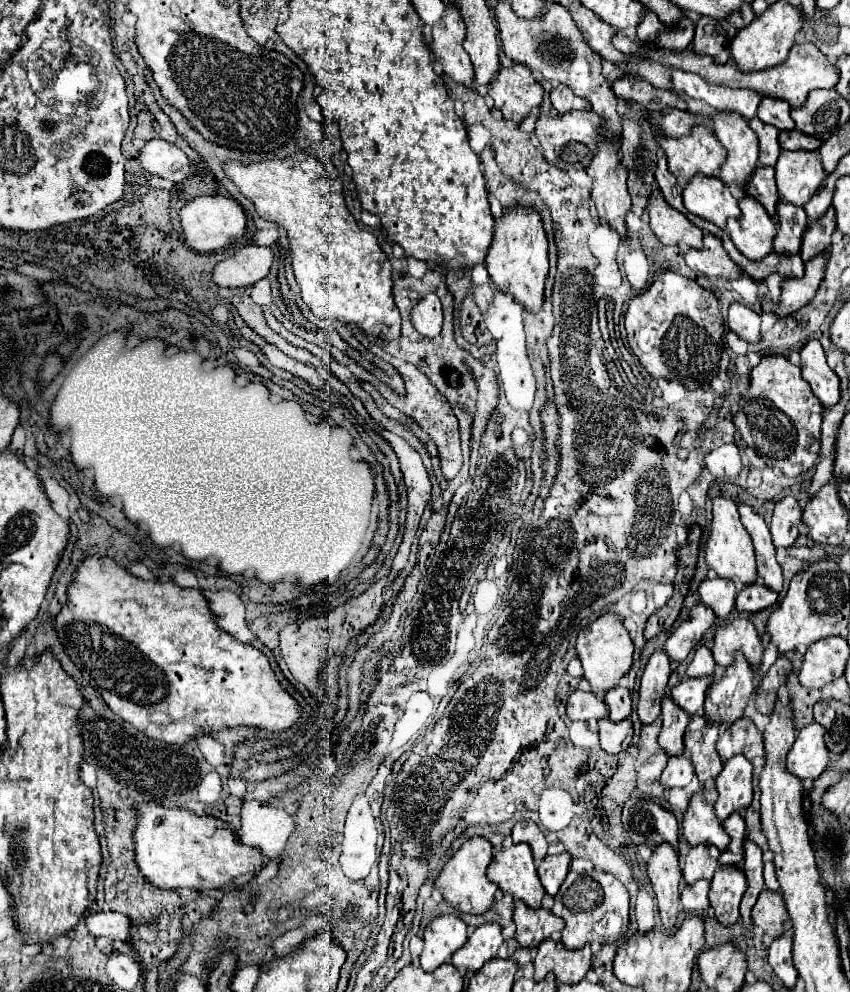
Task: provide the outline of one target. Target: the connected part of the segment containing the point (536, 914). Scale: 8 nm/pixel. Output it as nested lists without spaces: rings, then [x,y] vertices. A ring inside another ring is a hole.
[[[514,902],[514,924],[516,924],[516,940],[524,948],[536,948],[540,942],[550,938],[552,932],[564,928],[564,920],[554,916],[544,908],[530,908],[524,902]]]

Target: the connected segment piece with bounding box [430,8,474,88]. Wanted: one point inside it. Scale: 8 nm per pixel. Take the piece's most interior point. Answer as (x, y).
(448, 36)

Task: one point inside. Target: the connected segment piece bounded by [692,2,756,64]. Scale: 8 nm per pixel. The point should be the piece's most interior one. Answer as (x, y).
(713, 37)

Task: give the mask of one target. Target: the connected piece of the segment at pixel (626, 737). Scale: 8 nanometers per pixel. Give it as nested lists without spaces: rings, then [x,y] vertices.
[[[604,718],[598,722],[598,726],[600,726],[600,746],[608,754],[620,754],[630,746],[634,736],[634,728],[630,720],[612,722]]]

